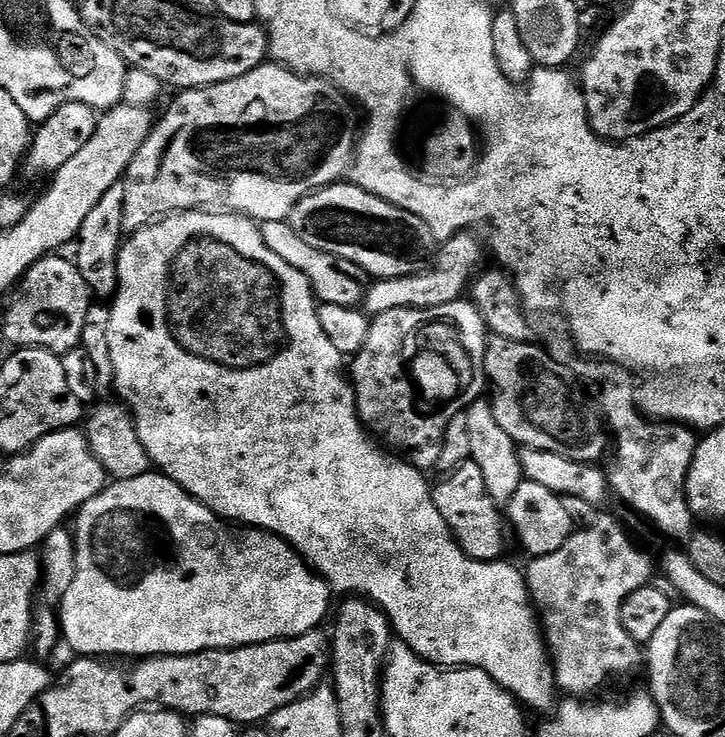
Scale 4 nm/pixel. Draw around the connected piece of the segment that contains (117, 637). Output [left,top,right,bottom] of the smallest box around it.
[58,470,334,658]

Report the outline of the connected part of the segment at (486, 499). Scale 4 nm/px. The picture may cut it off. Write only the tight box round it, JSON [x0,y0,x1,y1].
[432,459,510,562]

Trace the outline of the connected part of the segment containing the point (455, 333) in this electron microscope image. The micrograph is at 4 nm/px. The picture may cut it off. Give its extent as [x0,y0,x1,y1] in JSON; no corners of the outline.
[350,298,489,392]

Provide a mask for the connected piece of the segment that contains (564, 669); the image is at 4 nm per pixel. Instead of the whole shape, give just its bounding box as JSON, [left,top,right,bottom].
[526,524,653,698]

